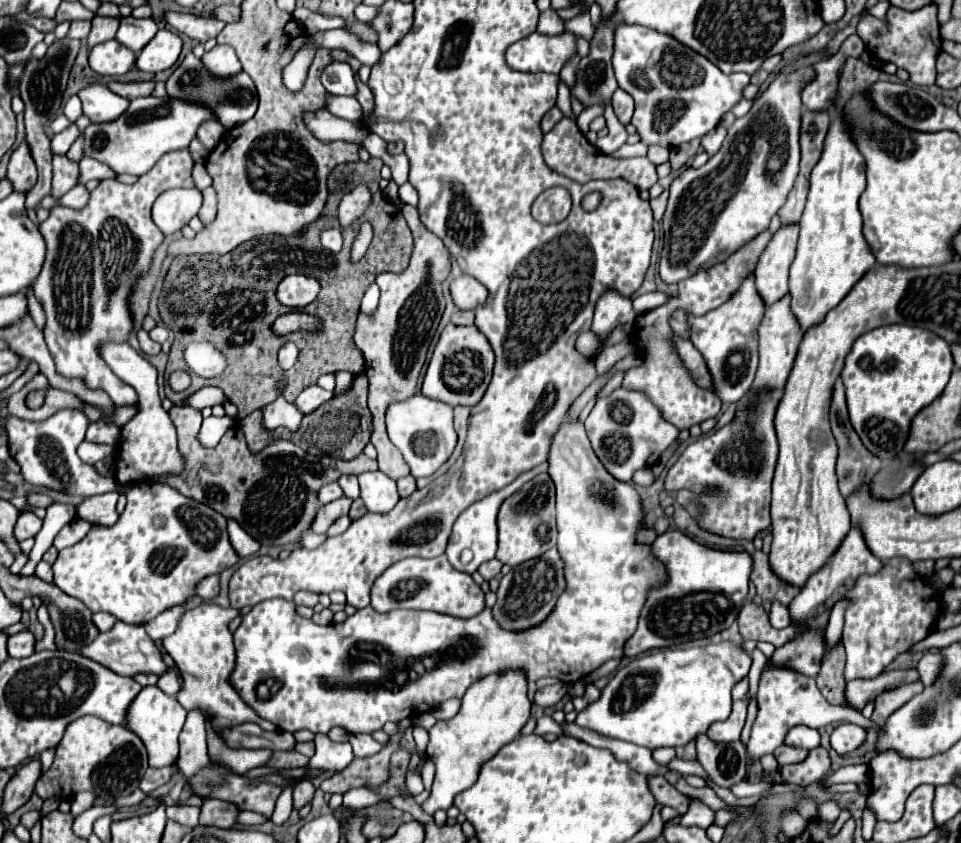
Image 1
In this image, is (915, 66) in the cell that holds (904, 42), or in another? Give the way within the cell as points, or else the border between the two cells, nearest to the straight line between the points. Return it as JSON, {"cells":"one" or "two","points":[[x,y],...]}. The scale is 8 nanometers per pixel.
{"cells":"one","points":[[912,54]]}

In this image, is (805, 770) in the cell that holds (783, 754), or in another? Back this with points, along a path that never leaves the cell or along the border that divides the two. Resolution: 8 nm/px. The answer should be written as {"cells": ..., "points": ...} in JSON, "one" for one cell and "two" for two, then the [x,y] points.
{"cells":"two","points":[[780,766],[804,761],[804,759],[808,756],[809,752]]}

